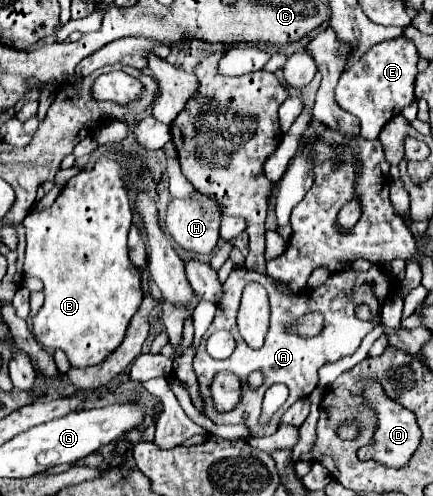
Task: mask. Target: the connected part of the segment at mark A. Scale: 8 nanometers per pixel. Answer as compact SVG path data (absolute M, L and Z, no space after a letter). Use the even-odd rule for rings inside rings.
M373 264L367 272L353 272L353 270L335 272L335 274L331 274L327 278L325 284L321 284L319 288L315 288L311 292L303 292L299 298L293 298L291 292L289 294L277 292L275 286L273 286L273 280L265 278L263 274L251 272L245 266L233 268L229 278L225 280L225 300L221 300L221 304L217 304L215 318L213 318L209 330L205 332L205 336L201 340L201 346L197 350L197 356L193 360L193 370L197 374L197 380L201 384L201 396L205 400L205 416L211 418L215 424L245 424L251 430L251 434L257 434L257 436L271 436L271 434L275 434L283 412L293 402L297 402L299 398L305 398L305 396L309 396L313 392L313 388L317 384L317 370L323 364L327 364L327 362L337 362L337 360L341 360L345 356L355 354L355 350L359 348L361 340L379 324L379 320L381 320L381 308L389 300L389 296L393 296L393 292L395 292L393 278L385 272L383 266L377 266L377 264ZM249 282L259 282L267 290L269 302L271 302L271 328L267 332L267 338L265 338L265 344L263 344L261 350L249 348L247 342L241 338L241 334L237 330L237 308L241 304L243 288ZM359 304L367 304L371 308L371 314L375 318L373 320L359 320L357 314L355 314L355 308ZM311 312L323 314L323 332L319 332L317 336L299 336L299 334L293 334L291 332L293 324L299 318L303 318L303 316L307 316ZM221 328L231 332L231 336L235 338L235 350L233 350L233 354L229 358L215 360L215 358L211 358L207 354L205 342L207 342L209 334L213 334L213 332L217 332ZM225 370L229 370L229 372L239 376L239 380L242 383L242 398L241 402L233 410L221 414L221 412L215 410L213 400L207 400L207 382L211 382L217 372L225 372ZM249 370L261 370L265 374L263 386L259 390L255 390L255 392L251 392L245 383L247 376L249 376ZM275 382L281 382L281 384L285 384L289 388L289 398L279 408L279 412L273 416L271 424L265 430L261 430L257 426L257 420L259 420L259 412L261 412L263 394Z

